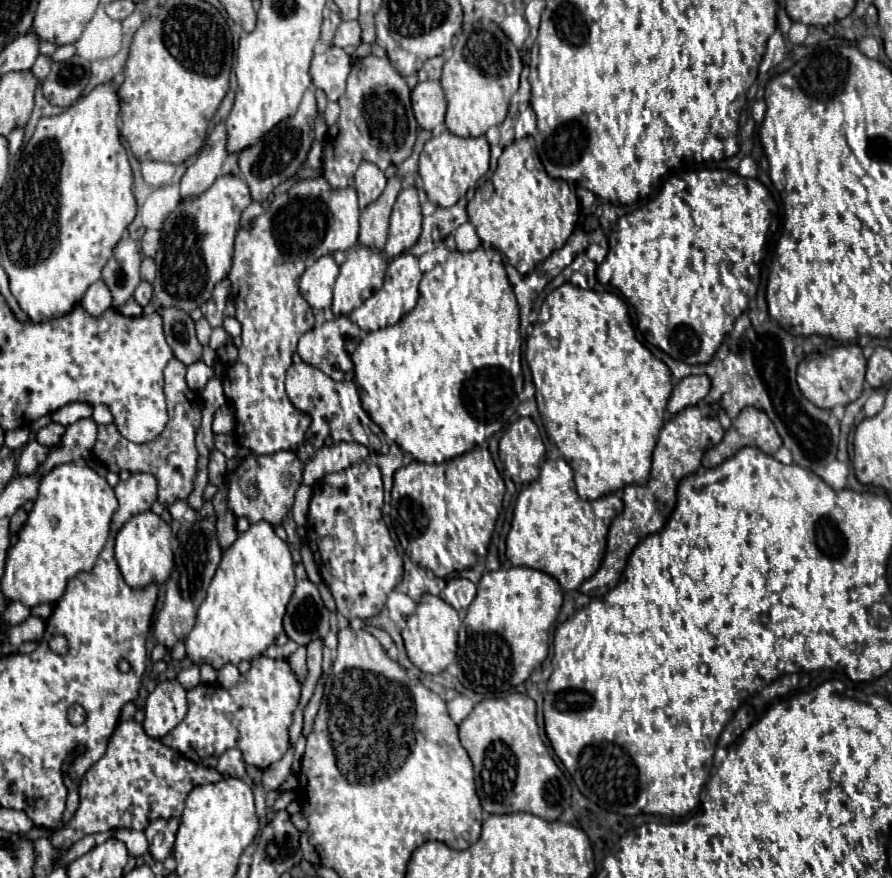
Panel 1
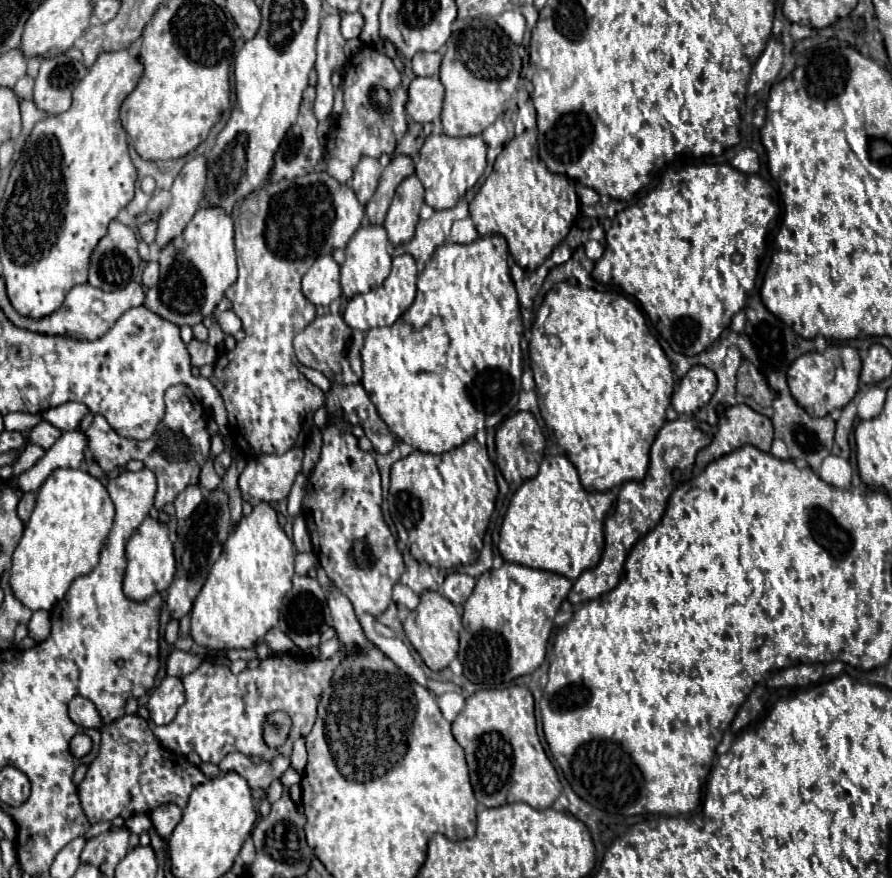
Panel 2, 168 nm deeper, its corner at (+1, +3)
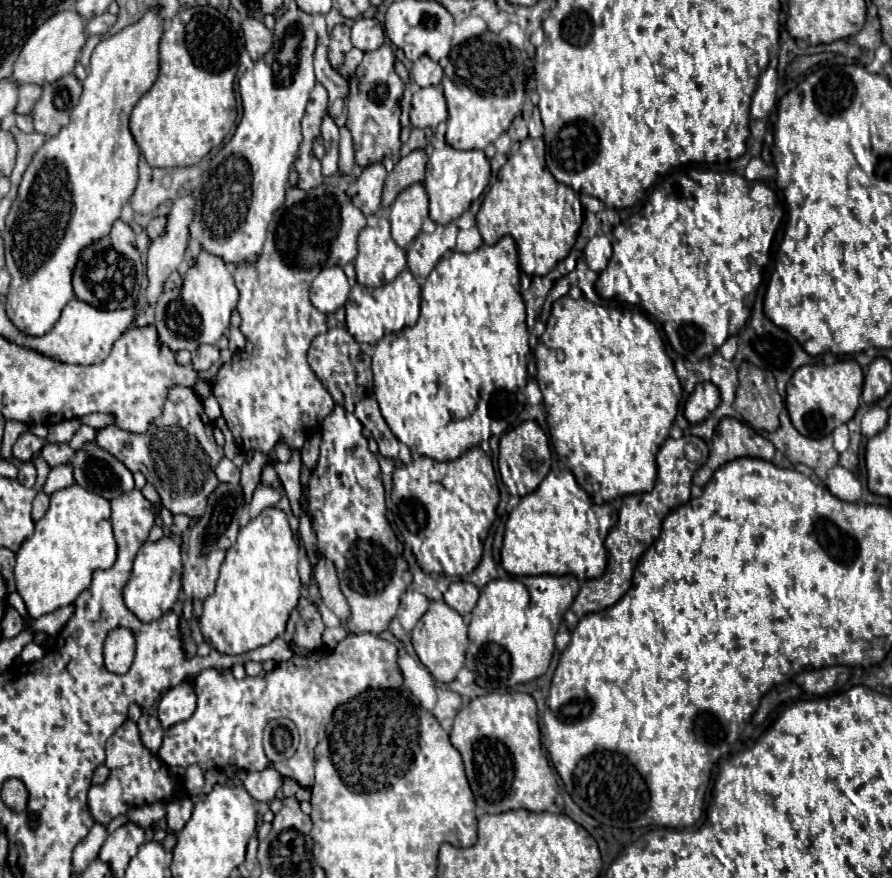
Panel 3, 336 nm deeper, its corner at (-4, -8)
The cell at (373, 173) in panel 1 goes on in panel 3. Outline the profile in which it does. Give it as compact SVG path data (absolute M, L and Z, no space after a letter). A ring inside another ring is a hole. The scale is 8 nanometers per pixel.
M370 164L362 170L362 174L348 186L346 194L352 198L354 206L358 206L366 216L376 214L380 210L382 188L388 172L382 164Z

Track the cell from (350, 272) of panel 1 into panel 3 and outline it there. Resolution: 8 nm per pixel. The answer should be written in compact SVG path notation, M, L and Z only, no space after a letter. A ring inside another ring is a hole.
M380 218L374 228L366 226L358 236L358 256L354 260L356 268L356 280L362 286L384 286L396 278L406 268L406 252L396 246L396 242L390 236L390 222L386 218Z

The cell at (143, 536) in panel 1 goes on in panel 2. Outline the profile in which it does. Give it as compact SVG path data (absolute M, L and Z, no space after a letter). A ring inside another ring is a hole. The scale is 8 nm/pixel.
M147 517L135 535L127 541L127 571L123 579L123 593L131 601L147 601L153 593L165 591L175 575L175 557L173 557L173 543L169 539L167 525Z

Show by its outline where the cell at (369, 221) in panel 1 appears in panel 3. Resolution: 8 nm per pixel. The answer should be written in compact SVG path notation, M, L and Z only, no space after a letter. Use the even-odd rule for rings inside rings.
M414 150L408 156L402 156L386 178L384 194L382 194L382 208L388 208L404 188L416 182L422 182L424 168L426 168L426 156L422 150Z

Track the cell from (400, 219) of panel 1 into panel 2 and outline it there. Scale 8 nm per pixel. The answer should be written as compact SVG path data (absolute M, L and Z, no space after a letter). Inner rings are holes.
M411 175L397 187L383 223L389 241L395 247L407 243L413 237L421 207L423 207L423 185L415 175Z

